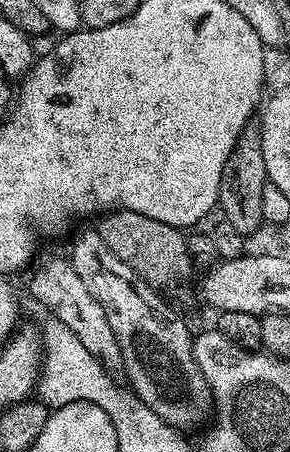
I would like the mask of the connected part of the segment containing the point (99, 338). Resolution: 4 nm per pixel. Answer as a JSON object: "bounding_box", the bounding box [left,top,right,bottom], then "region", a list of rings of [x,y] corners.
{"bounding_box":[28,259,122,369],"region":[[[44,259],[40,264],[37,262],[31,268],[32,276],[28,279],[28,291],[44,307],[52,310],[55,318],[63,321],[69,329],[100,359],[100,362],[109,369],[119,368],[122,360],[120,358],[120,346],[114,337],[114,329],[106,321],[106,313],[98,301],[86,289],[86,284],[78,273],[74,273],[71,262],[64,259]]]}

